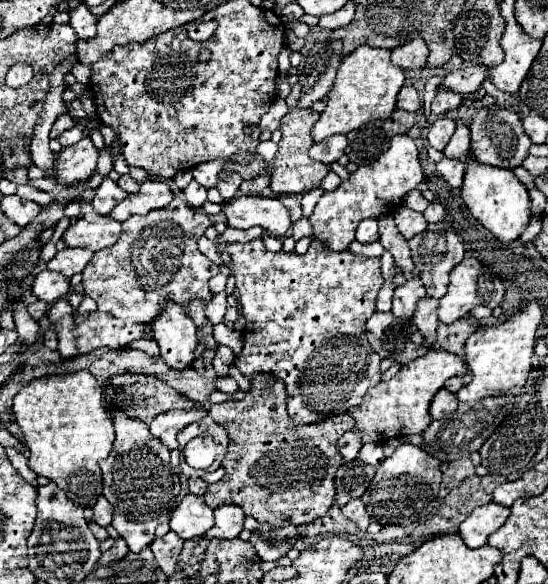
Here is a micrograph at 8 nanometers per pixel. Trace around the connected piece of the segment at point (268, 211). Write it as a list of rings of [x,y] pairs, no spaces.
[[[238,197],[222,203],[222,211],[226,213],[230,227],[250,229],[258,225],[278,239],[282,239],[292,225],[288,207],[276,197]]]

